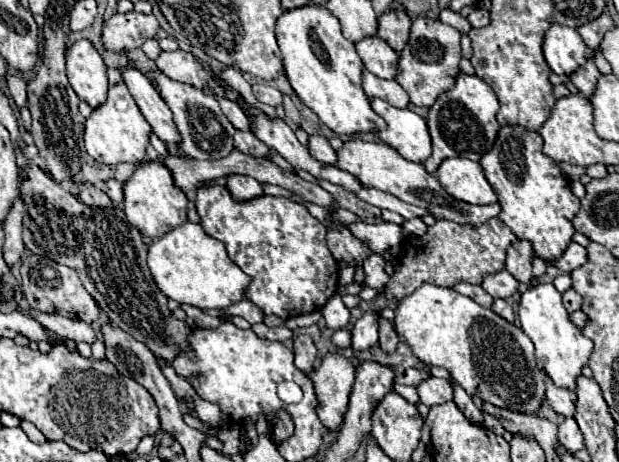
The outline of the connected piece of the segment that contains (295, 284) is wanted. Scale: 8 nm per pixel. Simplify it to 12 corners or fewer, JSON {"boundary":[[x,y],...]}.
{"boundary":[[200,187],[204,231],[282,319],[336,293],[326,227],[284,197]]}

